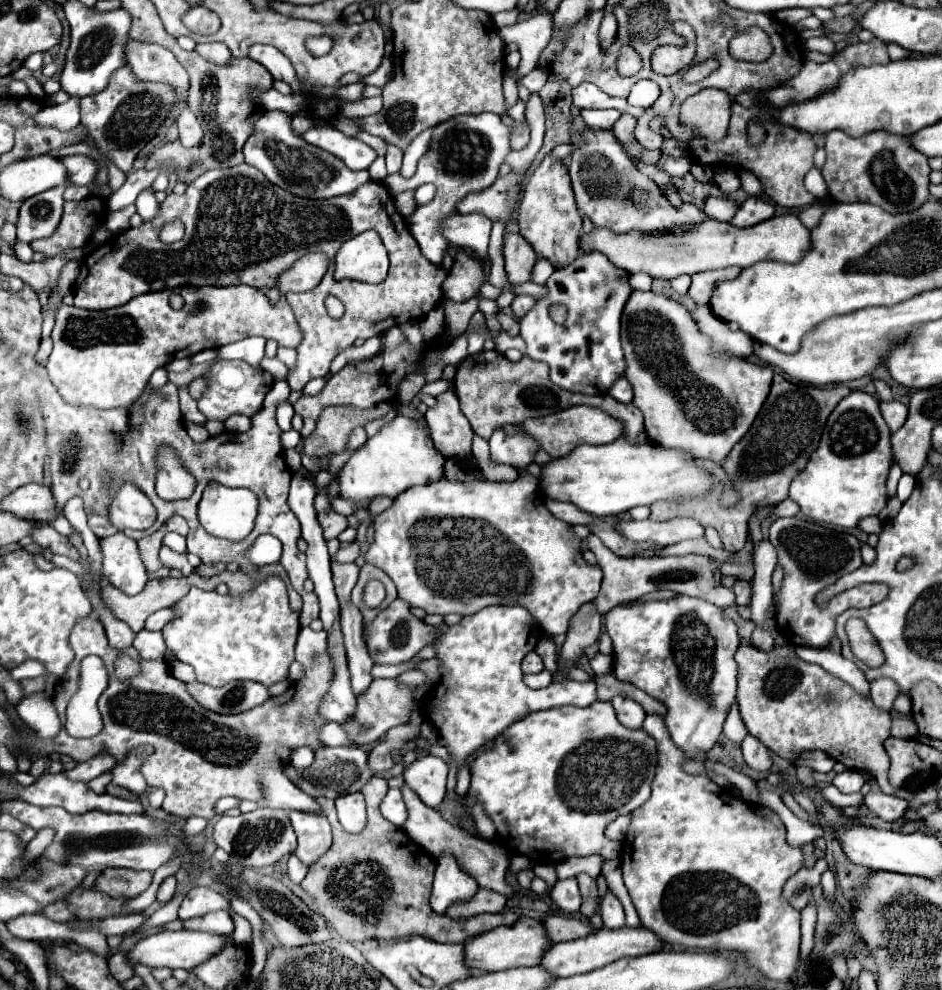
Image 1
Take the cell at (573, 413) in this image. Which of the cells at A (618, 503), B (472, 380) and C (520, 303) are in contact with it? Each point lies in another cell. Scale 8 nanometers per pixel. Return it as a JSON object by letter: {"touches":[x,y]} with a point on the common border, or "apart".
{"A":{"touches":[589,444]},"B":{"touches":[579,405]},"C":"apart"}

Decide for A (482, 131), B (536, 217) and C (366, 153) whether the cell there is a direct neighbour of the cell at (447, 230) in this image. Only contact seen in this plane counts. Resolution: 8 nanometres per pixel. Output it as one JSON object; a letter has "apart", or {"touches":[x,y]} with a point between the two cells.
{"A":{"touches":[439,227]},"B":"apart","C":"apart"}

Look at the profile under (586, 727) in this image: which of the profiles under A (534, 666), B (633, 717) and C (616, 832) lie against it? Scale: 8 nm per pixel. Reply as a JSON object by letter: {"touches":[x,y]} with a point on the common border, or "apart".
{"A":"apart","B":{"touches":[619,721]},"C":{"touches":[609,824]}}

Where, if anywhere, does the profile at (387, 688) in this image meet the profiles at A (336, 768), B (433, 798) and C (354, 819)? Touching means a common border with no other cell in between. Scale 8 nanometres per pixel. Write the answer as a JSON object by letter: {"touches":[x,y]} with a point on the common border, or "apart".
{"A":{"touches":[356,745]},"B":"apart","C":"apart"}

